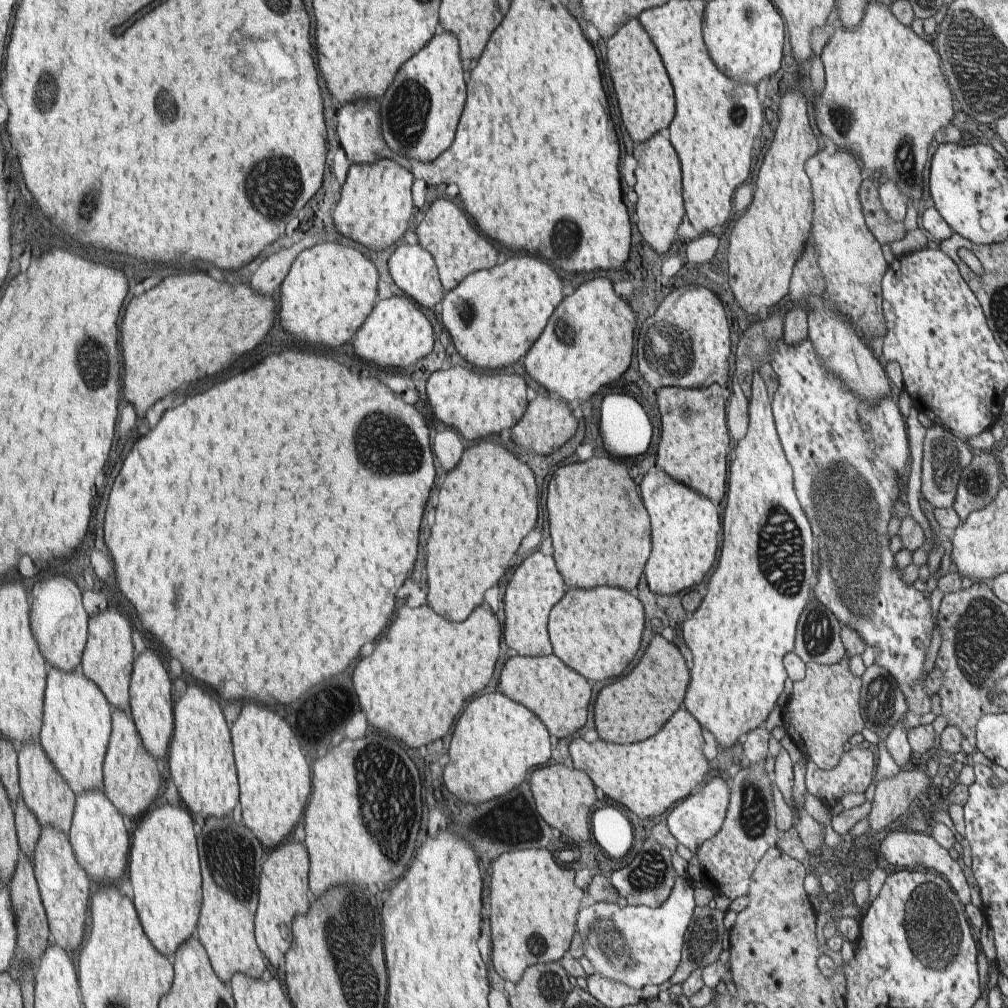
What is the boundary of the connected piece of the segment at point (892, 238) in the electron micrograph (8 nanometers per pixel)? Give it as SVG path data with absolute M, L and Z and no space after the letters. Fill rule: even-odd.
M873 178L862 181L861 188L858 190L858 198L864 211L866 226L882 246L891 245L906 236L904 222L890 220L888 212L884 210Z

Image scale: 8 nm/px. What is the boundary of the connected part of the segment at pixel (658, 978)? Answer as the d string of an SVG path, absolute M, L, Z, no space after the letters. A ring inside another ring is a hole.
M678 876L676 888L670 893L668 900L654 909L646 905L620 907L617 903L589 901L586 908L582 908L578 913L577 925L584 938L585 956L594 967L593 974L602 974L602 978L620 980L636 990L644 988L646 984L663 984L674 976L680 964L684 934L690 926L696 908L694 889L687 877Z

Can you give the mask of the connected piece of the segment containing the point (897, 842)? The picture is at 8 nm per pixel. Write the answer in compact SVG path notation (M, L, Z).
M912 829L894 830L887 833L887 835L878 839L880 841L879 856L884 858L888 864L896 866L896 868L907 868L910 870L917 870L916 868L925 868L925 870L934 870L940 876L946 878L946 882L950 884L960 902L966 905L971 900L970 888L964 875L964 871L960 867L958 861L954 860L948 850L942 848L934 838L919 831Z

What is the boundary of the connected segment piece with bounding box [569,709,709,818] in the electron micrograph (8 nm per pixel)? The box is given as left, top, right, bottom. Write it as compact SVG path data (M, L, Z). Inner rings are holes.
M678 709L662 730L648 740L632 744L614 744L600 739L586 742L583 738L578 738L571 742L569 753L572 756L573 767L589 774L589 777L597 783L601 795L612 798L618 804L624 804L638 818L648 818L648 816L664 814L678 800L688 798L700 784L704 783L704 778L709 778L706 774L708 760L702 752L702 746L704 746L704 738L697 718L694 718L689 710Z

